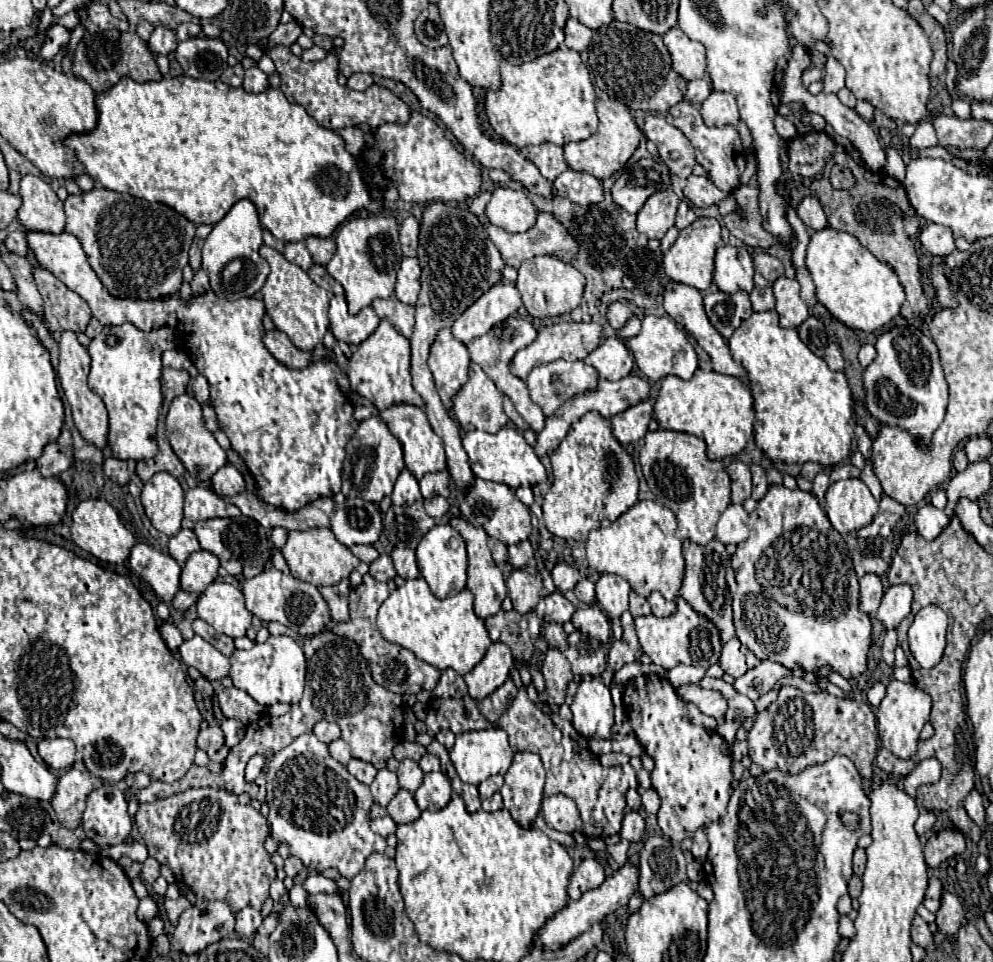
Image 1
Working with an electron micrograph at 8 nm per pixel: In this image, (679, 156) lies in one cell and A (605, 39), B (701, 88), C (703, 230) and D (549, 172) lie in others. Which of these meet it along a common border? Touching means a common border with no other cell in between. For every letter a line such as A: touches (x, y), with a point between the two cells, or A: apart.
A: touches (653, 113)
B: apart
C: apart
D: apart

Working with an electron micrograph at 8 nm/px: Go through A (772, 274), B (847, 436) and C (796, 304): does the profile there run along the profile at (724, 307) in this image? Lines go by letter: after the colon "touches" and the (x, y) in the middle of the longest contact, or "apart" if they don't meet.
A: apart
B: touches (740, 323)
C: apart

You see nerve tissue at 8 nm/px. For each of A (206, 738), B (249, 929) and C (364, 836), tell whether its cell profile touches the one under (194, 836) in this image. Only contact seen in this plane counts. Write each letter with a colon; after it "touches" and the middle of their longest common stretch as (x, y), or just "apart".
A: apart
B: touches (251, 906)
C: touches (268, 826)

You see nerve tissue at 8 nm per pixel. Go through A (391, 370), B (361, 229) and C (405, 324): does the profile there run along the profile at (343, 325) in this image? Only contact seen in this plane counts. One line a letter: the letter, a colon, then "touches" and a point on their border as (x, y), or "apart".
A: touches (371, 333)
B: touches (347, 306)
C: touches (375, 312)

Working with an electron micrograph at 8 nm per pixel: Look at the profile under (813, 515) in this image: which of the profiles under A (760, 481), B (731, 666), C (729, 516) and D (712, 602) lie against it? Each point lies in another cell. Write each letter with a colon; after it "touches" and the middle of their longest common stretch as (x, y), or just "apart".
A: touches (765, 493)
B: touches (748, 648)
C: touches (749, 531)
D: touches (731, 613)

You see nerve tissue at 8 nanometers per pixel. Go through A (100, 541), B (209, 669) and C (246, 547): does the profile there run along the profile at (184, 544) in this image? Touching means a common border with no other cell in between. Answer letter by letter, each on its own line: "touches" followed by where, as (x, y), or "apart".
A: apart
B: apart
C: touches (197, 538)

